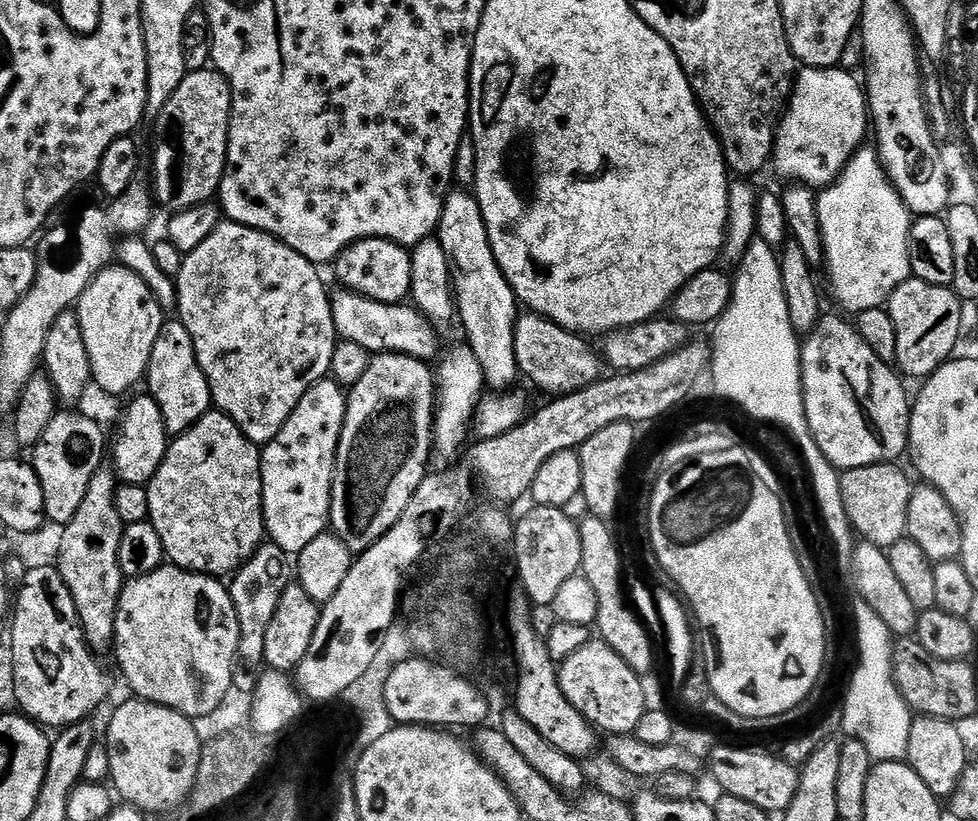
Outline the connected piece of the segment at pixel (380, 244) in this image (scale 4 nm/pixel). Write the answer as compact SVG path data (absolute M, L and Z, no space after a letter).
M365 238L345 248L334 261L336 276L350 291L380 303L399 304L409 299L412 290L412 257L409 249L392 240Z

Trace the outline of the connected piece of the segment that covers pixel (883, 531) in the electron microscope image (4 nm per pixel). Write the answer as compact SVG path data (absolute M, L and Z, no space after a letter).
M895 463L871 464L865 468L849 468L840 477L842 502L855 533L865 541L886 550L894 542L905 539L908 530L908 507L913 485Z

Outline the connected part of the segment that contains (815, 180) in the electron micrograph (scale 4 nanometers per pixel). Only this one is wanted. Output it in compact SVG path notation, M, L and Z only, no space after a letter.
M837 66L834 68L806 68L801 67L796 77L796 83L792 86L792 98L788 102L787 109L781 119L779 128L776 129L776 139L772 145L772 158L770 161L771 167L776 167L778 175L784 179L784 182L793 184L805 184L813 190L823 190L828 185L833 184L844 172L844 167L852 160L853 156L860 151L865 143L864 135L869 135L870 132L870 117L868 115L868 101L866 99L865 89L851 76L848 72L843 72L843 67Z

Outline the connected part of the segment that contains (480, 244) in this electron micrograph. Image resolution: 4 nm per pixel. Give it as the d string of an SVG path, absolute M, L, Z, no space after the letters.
M452 190L444 198L438 239L448 256L454 289L454 308L468 335L466 341L484 371L484 383L492 390L512 390L521 379L514 354L514 330L518 319L518 301L510 282L502 274L490 246L486 222L475 195L468 190Z

